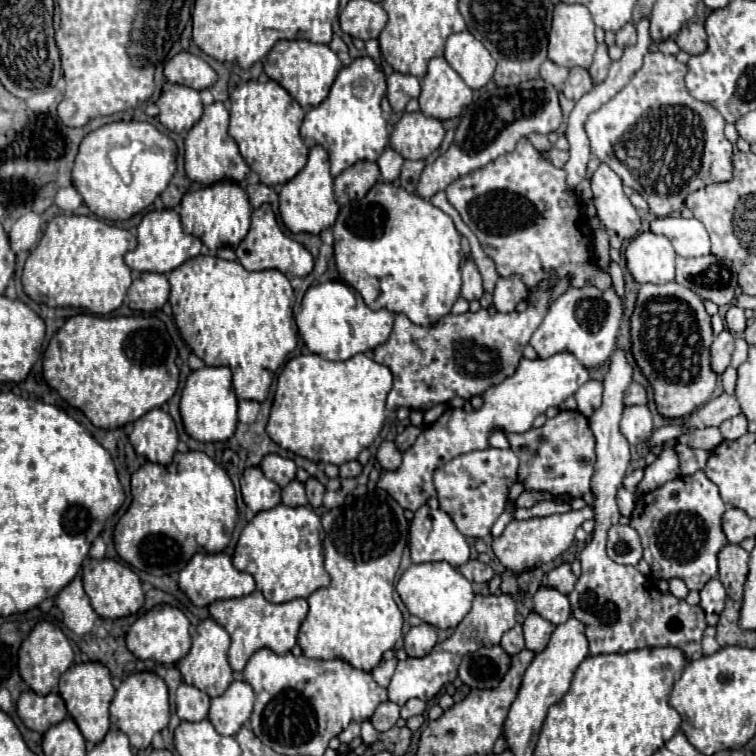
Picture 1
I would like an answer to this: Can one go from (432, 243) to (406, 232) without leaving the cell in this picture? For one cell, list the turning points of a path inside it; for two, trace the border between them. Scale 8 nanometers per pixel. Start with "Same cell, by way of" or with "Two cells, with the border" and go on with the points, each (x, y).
Same cell, by way of (428, 225)

